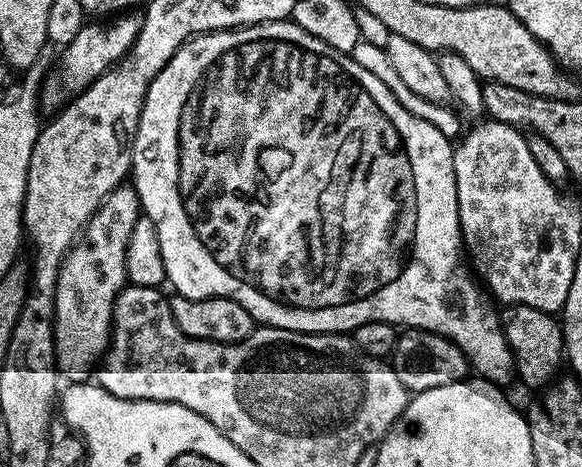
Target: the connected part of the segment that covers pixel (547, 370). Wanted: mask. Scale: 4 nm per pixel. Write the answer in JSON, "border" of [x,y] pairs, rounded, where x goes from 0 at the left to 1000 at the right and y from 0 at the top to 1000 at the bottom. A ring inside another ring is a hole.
{"border":[[[871,653],[861,666],[863,709],[883,754],[883,799],[888,816],[930,837],[960,807],[959,790],[969,784],[973,730],[966,724],[966,692],[954,675],[928,668],[912,655]]]}

